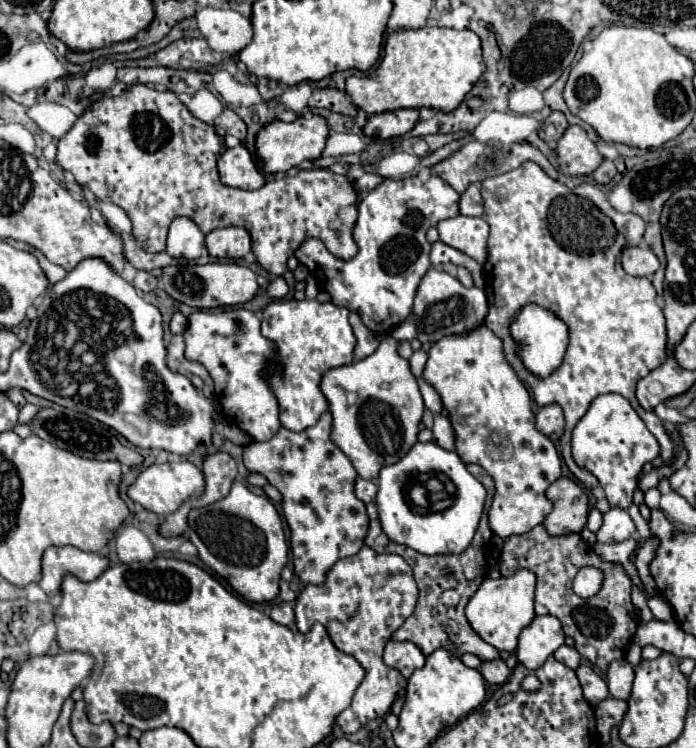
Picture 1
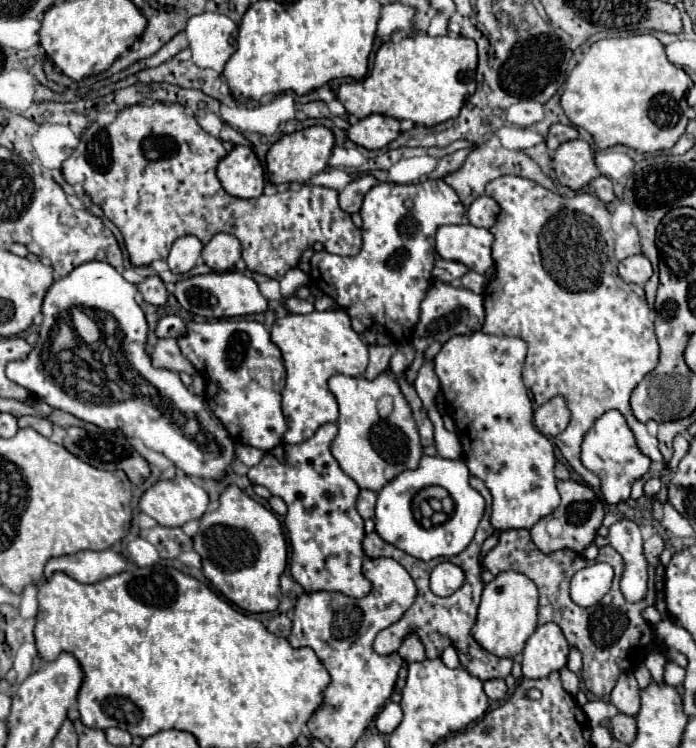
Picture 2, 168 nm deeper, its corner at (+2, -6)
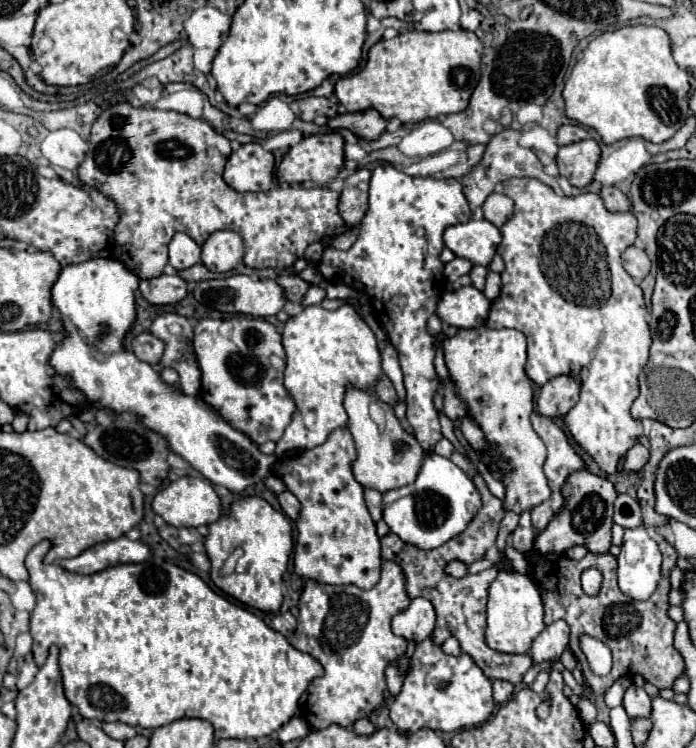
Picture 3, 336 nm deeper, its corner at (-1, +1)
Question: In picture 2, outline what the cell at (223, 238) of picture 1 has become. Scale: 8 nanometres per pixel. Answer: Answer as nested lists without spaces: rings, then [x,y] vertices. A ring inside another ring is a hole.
[[[215,234],[203,248],[203,260],[215,272],[233,270],[239,258],[241,242],[233,234]]]

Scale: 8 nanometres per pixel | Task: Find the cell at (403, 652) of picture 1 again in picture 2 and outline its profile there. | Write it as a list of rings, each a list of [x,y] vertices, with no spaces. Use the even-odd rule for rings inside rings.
[[[411,634],[409,638],[405,638],[405,642],[401,644],[401,648],[397,650],[397,654],[401,656],[403,662],[411,664],[411,662],[417,662],[417,660],[425,660],[425,650],[423,650],[423,644],[419,642],[419,638],[415,634]]]

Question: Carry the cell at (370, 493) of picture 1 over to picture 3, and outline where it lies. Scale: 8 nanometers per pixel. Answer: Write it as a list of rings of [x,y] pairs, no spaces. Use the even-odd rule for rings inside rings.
[[[364,489],[364,499],[366,499],[366,507],[372,515],[374,521],[382,519],[382,493],[376,489]]]

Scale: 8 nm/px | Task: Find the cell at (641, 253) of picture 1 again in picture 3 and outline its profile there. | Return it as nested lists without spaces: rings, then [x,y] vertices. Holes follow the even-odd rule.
[[[628,247],[622,253],[622,261],[624,261],[624,269],[634,277],[634,279],[644,279],[650,271],[650,259],[648,255],[638,249],[638,247]]]

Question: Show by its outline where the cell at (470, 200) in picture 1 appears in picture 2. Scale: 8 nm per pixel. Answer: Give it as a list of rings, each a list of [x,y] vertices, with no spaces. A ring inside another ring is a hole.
[[[479,196],[467,208],[467,218],[469,218],[469,222],[473,226],[491,228],[495,224],[495,220],[497,220],[497,214],[499,214],[499,204],[489,196]]]

